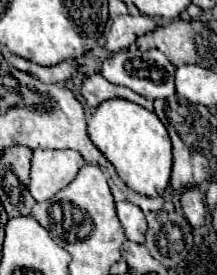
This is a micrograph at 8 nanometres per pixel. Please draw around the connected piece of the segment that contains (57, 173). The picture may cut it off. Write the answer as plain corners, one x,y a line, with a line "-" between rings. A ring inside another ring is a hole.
35,149
31,159
31,181
27,185
33,199
51,199
75,179
83,163
83,157
71,149

